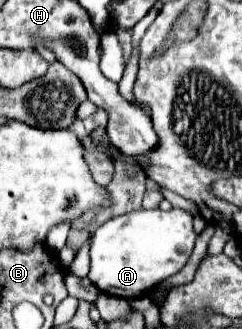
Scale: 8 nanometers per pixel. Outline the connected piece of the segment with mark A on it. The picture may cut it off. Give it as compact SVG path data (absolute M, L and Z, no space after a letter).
M141 209L109 219L93 233L89 243L89 281L111 297L135 299L149 295L149 291L153 291L163 279L175 275L191 257L197 239L191 221L193 217L181 209Z

